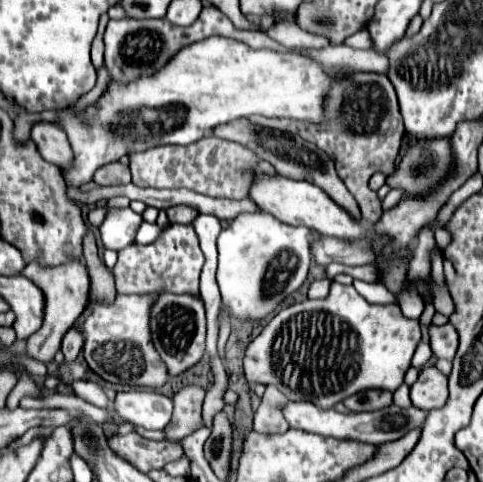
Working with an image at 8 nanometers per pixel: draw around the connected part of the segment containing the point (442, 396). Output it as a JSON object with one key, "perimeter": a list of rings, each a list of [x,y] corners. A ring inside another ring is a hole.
{"perimeter":[[[422,367],[418,381],[410,387],[412,405],[422,411],[432,411],[444,407],[448,399],[448,377],[432,367]]]}

